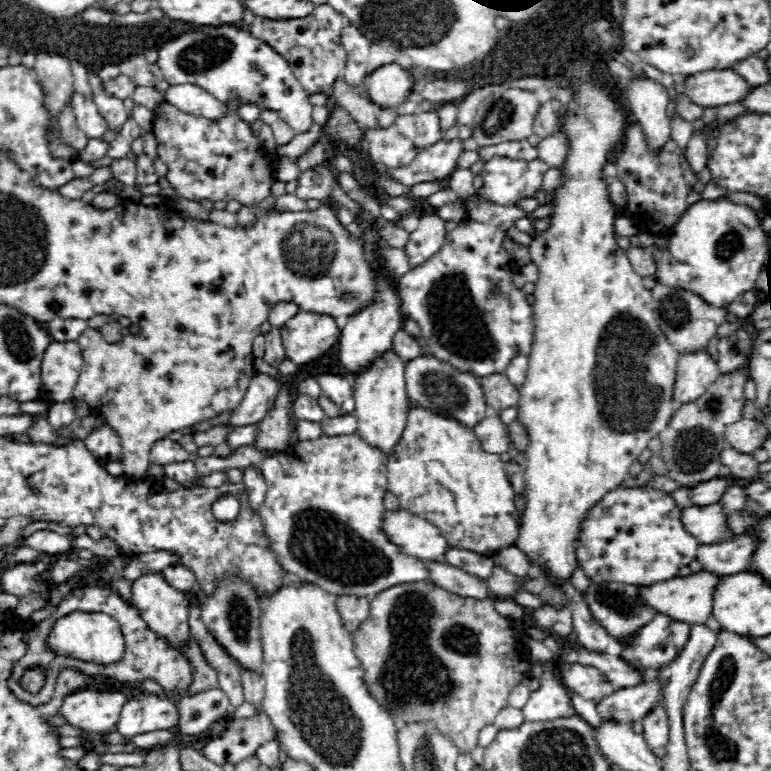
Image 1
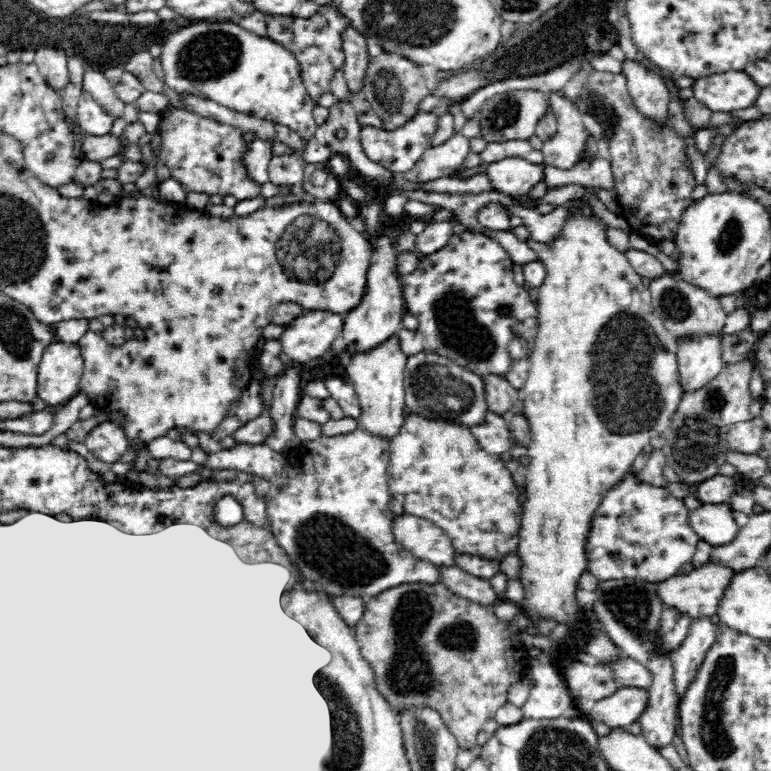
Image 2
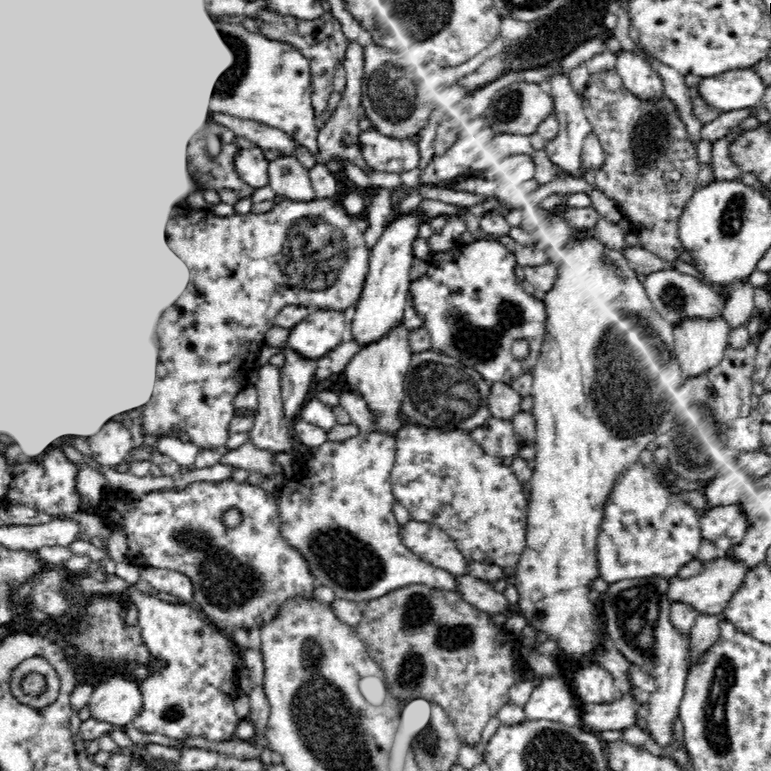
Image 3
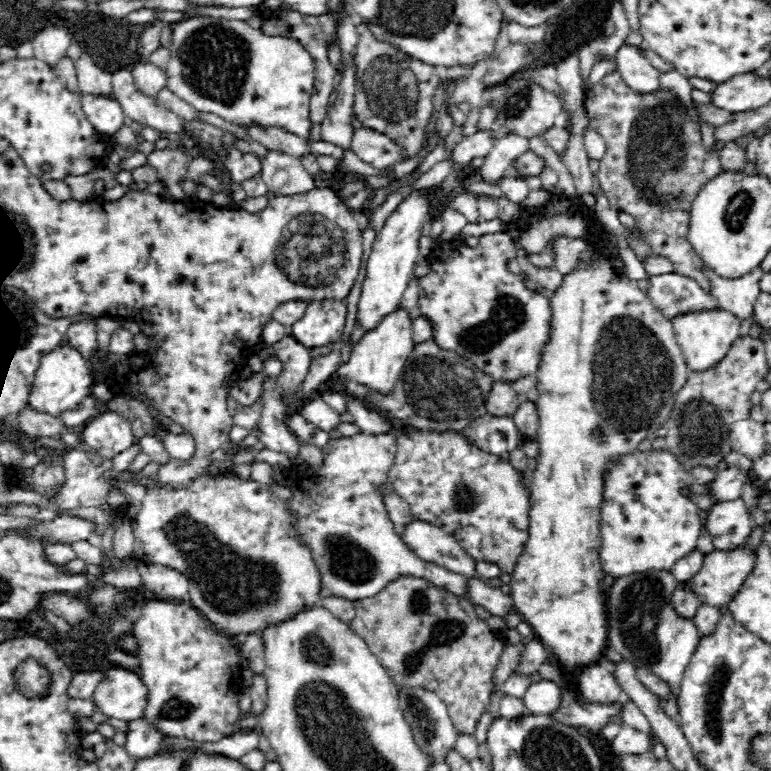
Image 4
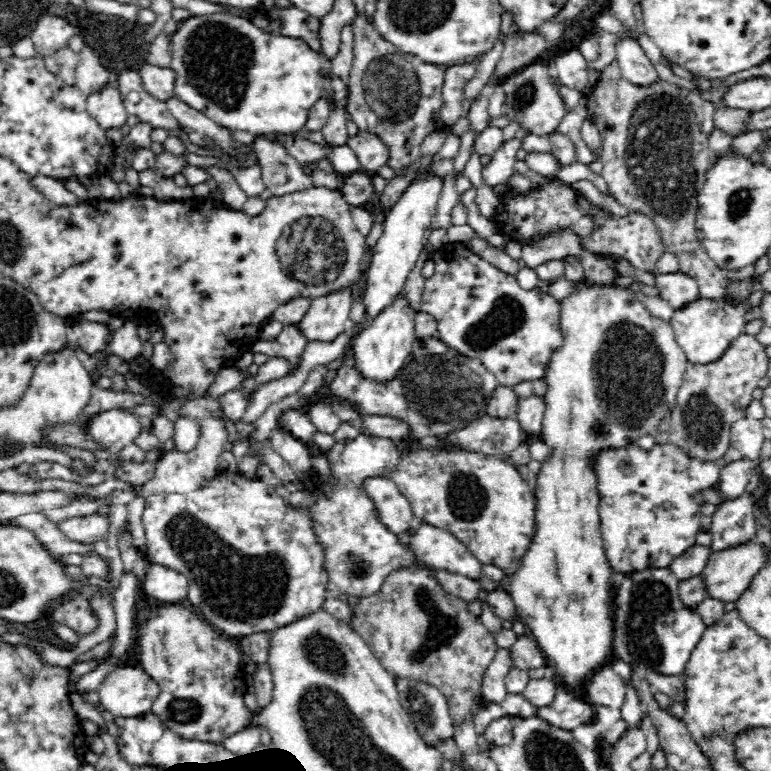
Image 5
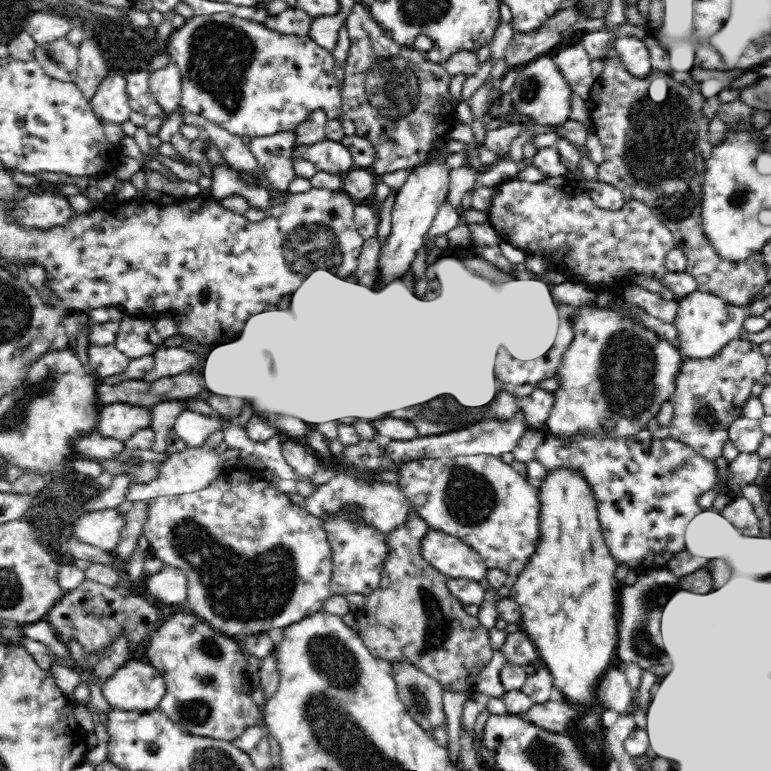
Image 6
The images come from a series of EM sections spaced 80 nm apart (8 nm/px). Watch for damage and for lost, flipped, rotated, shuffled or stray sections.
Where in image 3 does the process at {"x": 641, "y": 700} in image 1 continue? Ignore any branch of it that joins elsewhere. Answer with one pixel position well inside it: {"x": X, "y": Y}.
{"x": 622, "y": 713}

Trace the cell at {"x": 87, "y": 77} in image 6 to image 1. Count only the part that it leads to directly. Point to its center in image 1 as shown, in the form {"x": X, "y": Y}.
{"x": 113, "y": 110}

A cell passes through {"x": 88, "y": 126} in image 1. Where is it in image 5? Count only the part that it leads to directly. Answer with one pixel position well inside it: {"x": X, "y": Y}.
{"x": 107, "y": 108}

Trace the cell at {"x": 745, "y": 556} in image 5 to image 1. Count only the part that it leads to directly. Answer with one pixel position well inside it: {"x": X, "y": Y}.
{"x": 687, "y": 599}

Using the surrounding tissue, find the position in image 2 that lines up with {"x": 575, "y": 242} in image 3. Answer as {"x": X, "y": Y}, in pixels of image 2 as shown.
{"x": 578, "y": 245}

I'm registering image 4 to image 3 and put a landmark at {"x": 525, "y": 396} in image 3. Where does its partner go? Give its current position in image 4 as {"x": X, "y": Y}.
{"x": 523, "y": 393}

